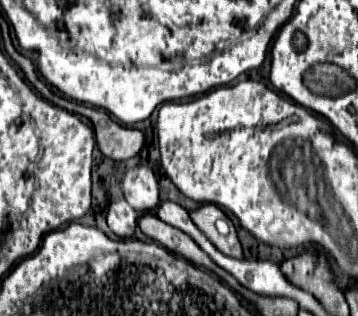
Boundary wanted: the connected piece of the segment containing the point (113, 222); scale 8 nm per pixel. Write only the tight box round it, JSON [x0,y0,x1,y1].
[108,201,138,239]

